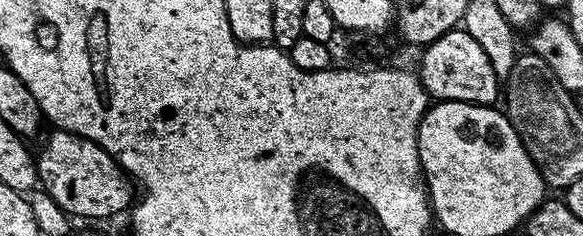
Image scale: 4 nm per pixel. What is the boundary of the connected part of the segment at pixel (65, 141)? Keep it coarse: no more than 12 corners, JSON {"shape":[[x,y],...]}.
{"shape":[[55,129],[36,165],[66,215],[129,211],[136,186],[92,140]]}

